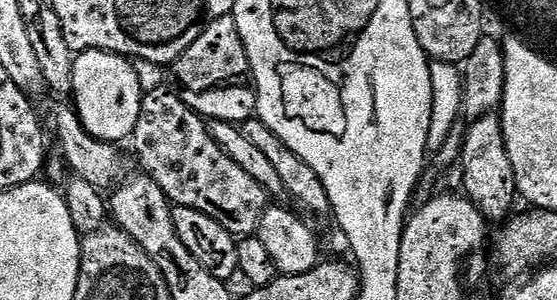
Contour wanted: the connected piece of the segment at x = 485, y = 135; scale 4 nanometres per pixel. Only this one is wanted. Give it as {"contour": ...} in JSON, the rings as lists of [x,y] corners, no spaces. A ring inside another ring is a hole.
{"contour":[[[498,115],[478,117],[471,120],[463,134],[463,149],[460,158],[462,169],[461,192],[480,211],[487,222],[505,222],[515,212],[517,181],[513,173],[512,162],[505,149],[505,137],[502,130],[502,118]]]}

